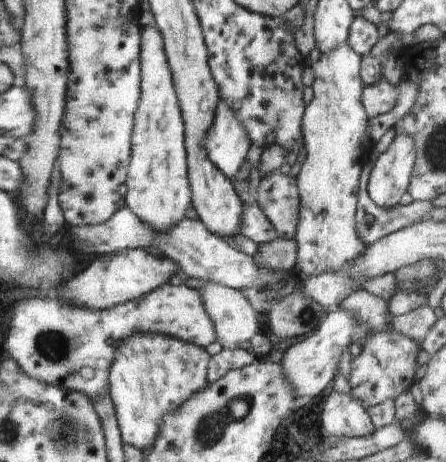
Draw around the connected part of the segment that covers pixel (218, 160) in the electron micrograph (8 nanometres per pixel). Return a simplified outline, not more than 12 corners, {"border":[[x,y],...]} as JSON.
{"border":[[220,97],[206,137],[209,159],[235,179],[250,145]]}

